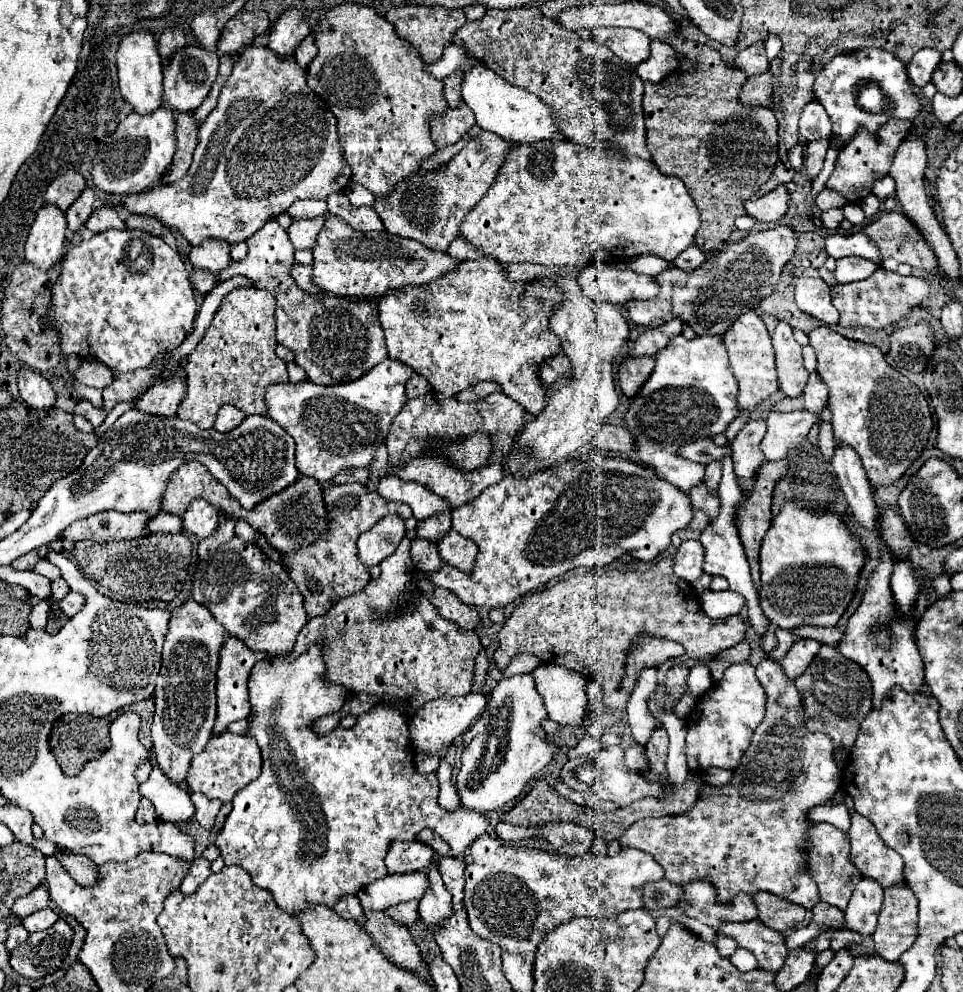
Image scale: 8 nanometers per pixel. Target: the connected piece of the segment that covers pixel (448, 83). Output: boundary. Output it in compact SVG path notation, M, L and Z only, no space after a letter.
M447 77L443 81L445 85L445 99L451 107L461 107L461 79L459 77Z

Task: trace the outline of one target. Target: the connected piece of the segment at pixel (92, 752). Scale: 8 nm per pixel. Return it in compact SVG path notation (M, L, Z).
M65 715L57 721L57 725L53 727L53 737L51 737L51 745L53 745L53 753L59 759L61 769L67 775L77 775L81 773L83 765L91 759L97 759L101 753L105 753L105 749L109 749L111 739L109 739L109 727L113 723L113 715L103 717L103 719L95 719L89 715Z

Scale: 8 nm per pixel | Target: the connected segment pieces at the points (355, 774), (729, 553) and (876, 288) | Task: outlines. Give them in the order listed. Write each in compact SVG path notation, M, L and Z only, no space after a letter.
M309 647L309 651L305 655L301 655L295 661L285 661L285 663L273 663L269 661L269 665L265 665L265 661L261 661L261 665L257 665L257 669L253 669L253 677L249 677L249 697L253 701L253 713L251 713L251 727L249 727L249 735L257 739L259 747L261 747L261 755L263 755L263 771L259 775L257 781L249 783L247 787L243 787L241 791L235 793L233 797L233 809L227 815L223 829L219 833L219 849L221 849L221 857L225 861L225 865L241 865L245 871L251 873L253 883L261 889L267 889L275 903L279 905L281 911L289 913L291 917L299 919L299 913L317 907L317 905L327 905L329 909L335 907L335 903L343 897L343 895L357 895L361 891L361 887L373 883L375 879L381 879L387 875L387 867L383 863L385 853L389 849L389 845L393 841L413 841L415 835L425 829L431 827L433 831L437 831L443 841L449 843L451 847L451 855L457 857L461 853L465 853L465 849L483 833L489 831L489 819L477 811L469 811L459 807L455 813L445 813L443 809L439 809L437 805L437 795L439 795L439 783L437 783L437 775L423 775L415 769L413 765L413 745L409 739L408 722L403 715L397 713L391 705L380 704L372 708L370 712L362 714L362 722L357 722L354 729L335 729L331 735L327 737L319 737L313 731L309 731L309 723L321 715L331 715L341 711L347 693L345 687L339 685L329 685L321 679L321 675L325 673L325 665L323 665L323 657L319 647Z
M723 457L723 477L719 483L719 497L721 497L721 513L719 517L707 525L707 529L701 533L699 541L705 547L705 571L711 575L723 575L729 581L729 589L741 593L747 601L747 613L749 613L749 623L755 629L757 635L767 635L769 631L769 619L765 617L765 613L761 613L759 607L759 597L757 597L757 589L751 581L751 573L749 573L749 561L745 557L743 545L739 541L739 533L735 527L735 511L737 511L737 501L741 499L741 489L739 489L739 481L737 475L733 471L733 461L731 457Z
M879 267L869 279L853 283L835 283L831 287L833 305L839 311L841 327L867 327L867 329L885 329L895 327L899 319L911 317L913 309L929 297L929 279L927 277L903 277Z

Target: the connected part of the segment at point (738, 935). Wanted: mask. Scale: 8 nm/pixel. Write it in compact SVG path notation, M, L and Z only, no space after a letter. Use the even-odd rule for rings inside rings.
M751 919L745 923L719 921L715 931L719 935L733 937L739 943L739 947L745 947L751 953L755 953L757 969L767 973L779 973L789 955L785 937L779 931L767 927L761 919Z

